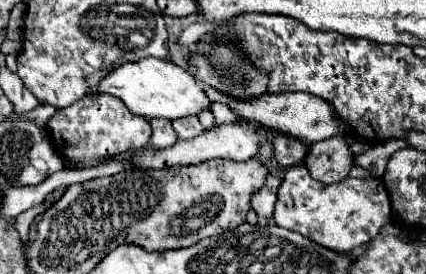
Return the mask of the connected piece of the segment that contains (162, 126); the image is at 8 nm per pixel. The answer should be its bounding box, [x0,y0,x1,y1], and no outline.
[149,119,179,149]

